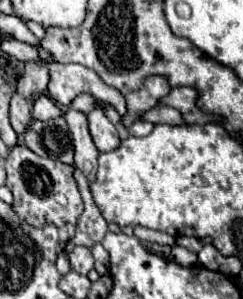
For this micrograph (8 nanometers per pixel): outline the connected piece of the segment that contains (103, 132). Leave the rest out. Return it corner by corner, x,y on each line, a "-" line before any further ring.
100,109
90,111
88,121
90,121
90,135
92,135
94,145
98,147
98,151
102,151
102,153
114,151
120,145
118,131
110,123
110,119
104,115
104,111
100,111

